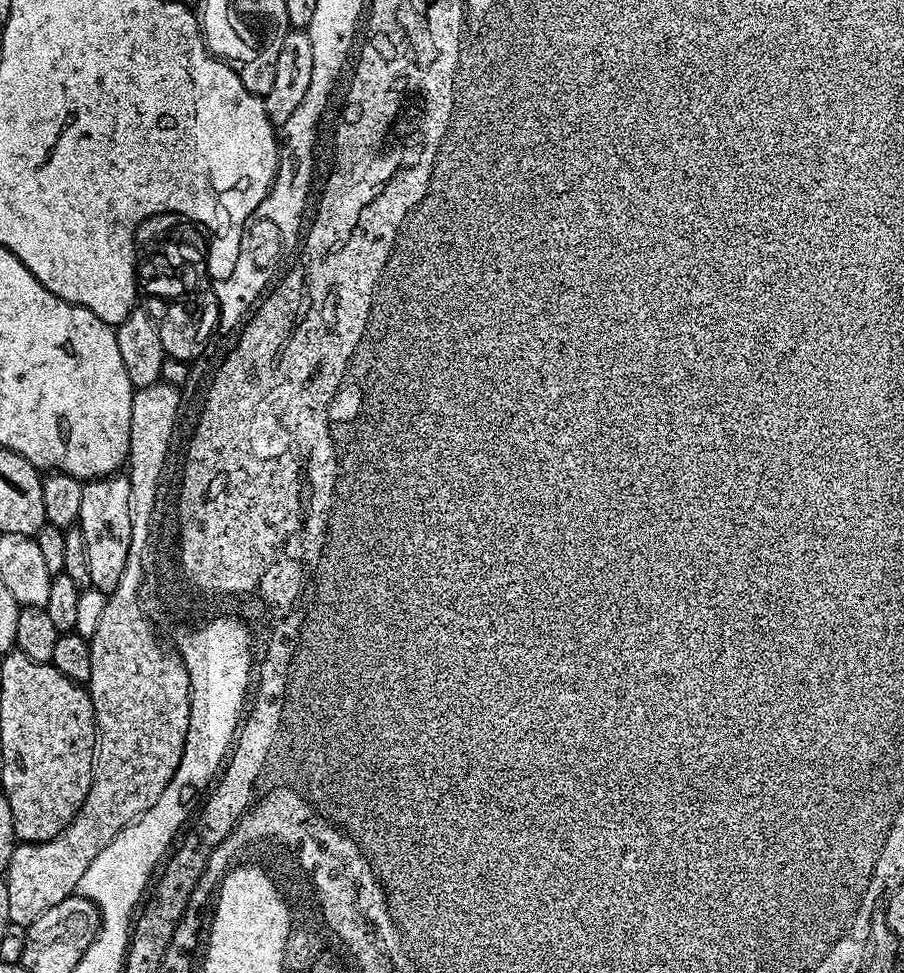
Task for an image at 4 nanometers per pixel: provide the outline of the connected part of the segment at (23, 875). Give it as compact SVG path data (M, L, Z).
M86 794L86 802L78 810L78 814L54 838L37 844L17 843L14 854L10 858L10 866L6 873L6 889L10 900L9 918L11 922L25 926L33 924L38 914L46 914L50 906L58 906L67 896L73 895L84 875L89 875L90 869L96 863L98 850L102 850L112 839L122 831L127 824L138 818L140 809L149 808L156 800L156 795L141 796L92 796Z

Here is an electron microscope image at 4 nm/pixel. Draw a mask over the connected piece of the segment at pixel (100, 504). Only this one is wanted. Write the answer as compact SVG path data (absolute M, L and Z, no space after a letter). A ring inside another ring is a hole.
M122 474L87 481L84 484L77 520L78 530L82 532L86 570L91 580L89 583L105 594L115 590L129 554L131 497L132 483Z

